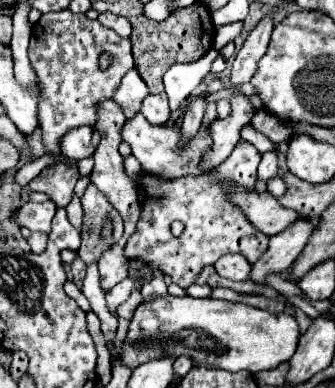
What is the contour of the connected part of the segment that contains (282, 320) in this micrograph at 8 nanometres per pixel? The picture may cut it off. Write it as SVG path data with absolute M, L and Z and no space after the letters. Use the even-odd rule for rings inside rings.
M156 296L136 306L130 318L120 360L134 370L136 366L164 356L190 356L194 366L222 368L228 372L260 372L276 368L296 352L298 324L290 314L272 314L240 302L192 296ZM170 338L170 352L168 352Z

